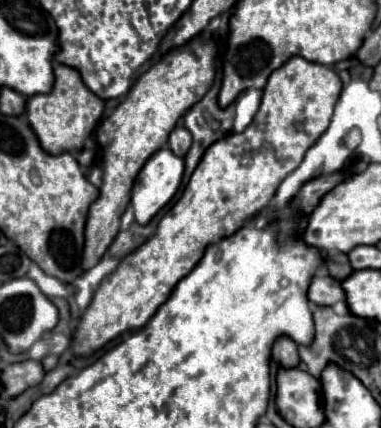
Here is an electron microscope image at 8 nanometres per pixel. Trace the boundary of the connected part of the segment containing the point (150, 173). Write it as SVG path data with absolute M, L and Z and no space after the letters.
M169 148L157 150L147 160L131 194L131 206L139 224L147 224L175 196L183 178L183 168L183 158L177 158Z

